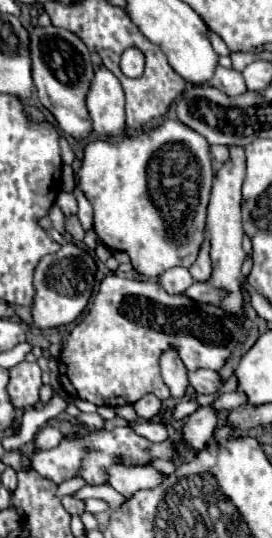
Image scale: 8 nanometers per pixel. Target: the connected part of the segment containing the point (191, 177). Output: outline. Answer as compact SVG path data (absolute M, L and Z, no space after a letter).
M165 120L159 128L141 132L139 136L89 142L77 176L79 188L93 204L93 230L99 240L109 250L127 252L139 274L161 276L169 268L189 268L197 260L199 246L205 236L205 216L213 182L213 158L209 152L209 142L195 130L177 120Z

